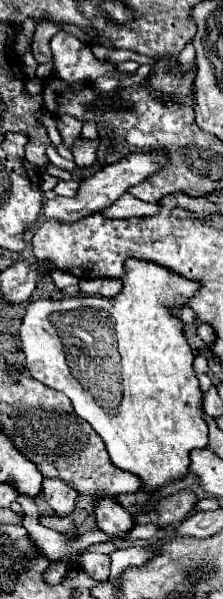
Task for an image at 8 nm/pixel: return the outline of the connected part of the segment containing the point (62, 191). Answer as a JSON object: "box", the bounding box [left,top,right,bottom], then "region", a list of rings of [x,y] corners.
{"box":[53,180,79,196],"region":[[[69,180],[69,182],[59,182],[53,190],[59,196],[73,196],[77,192],[77,188],[79,188],[79,184],[75,180]]]}

